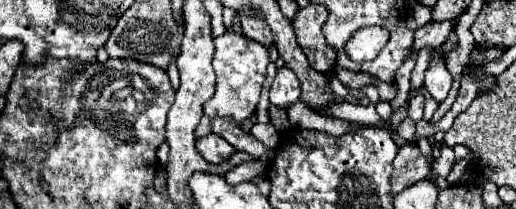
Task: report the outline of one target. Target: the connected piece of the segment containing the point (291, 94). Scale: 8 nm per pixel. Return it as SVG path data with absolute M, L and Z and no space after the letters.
M280 67L270 87L270 103L278 107L288 107L300 97L300 81L292 69Z

